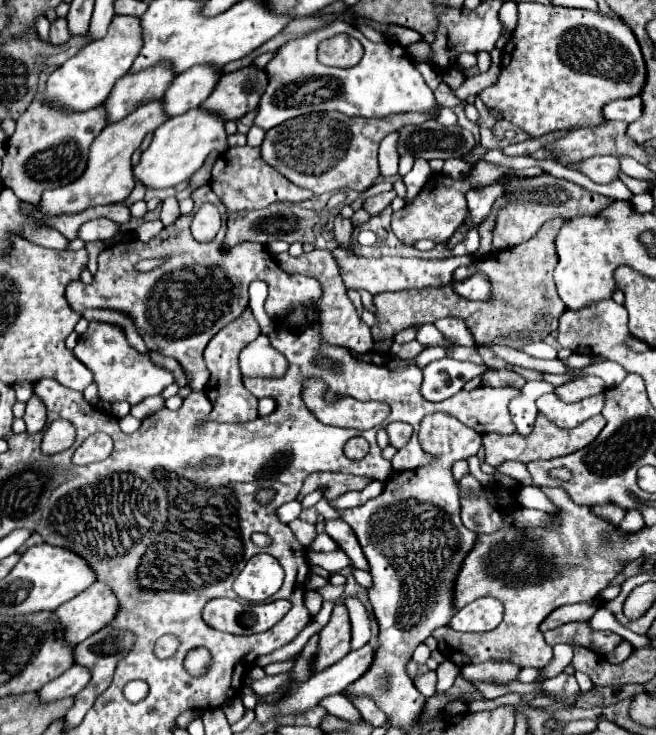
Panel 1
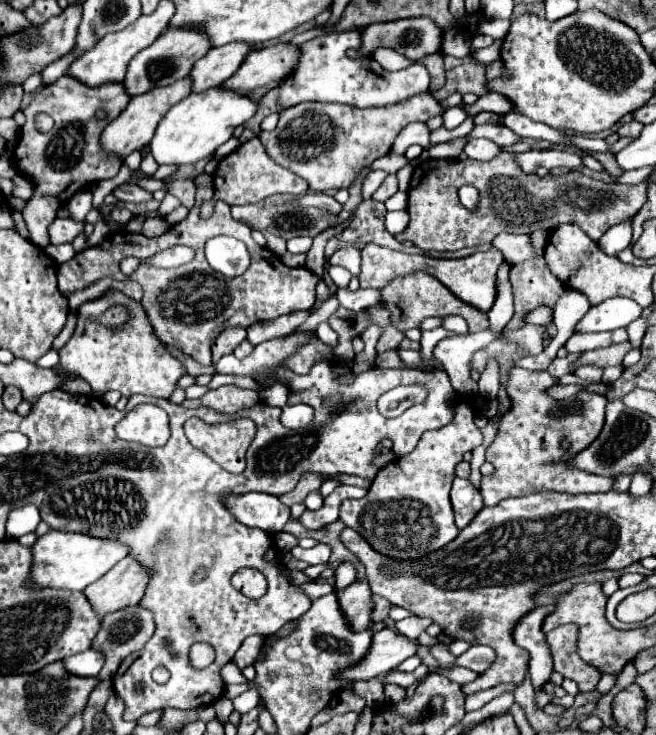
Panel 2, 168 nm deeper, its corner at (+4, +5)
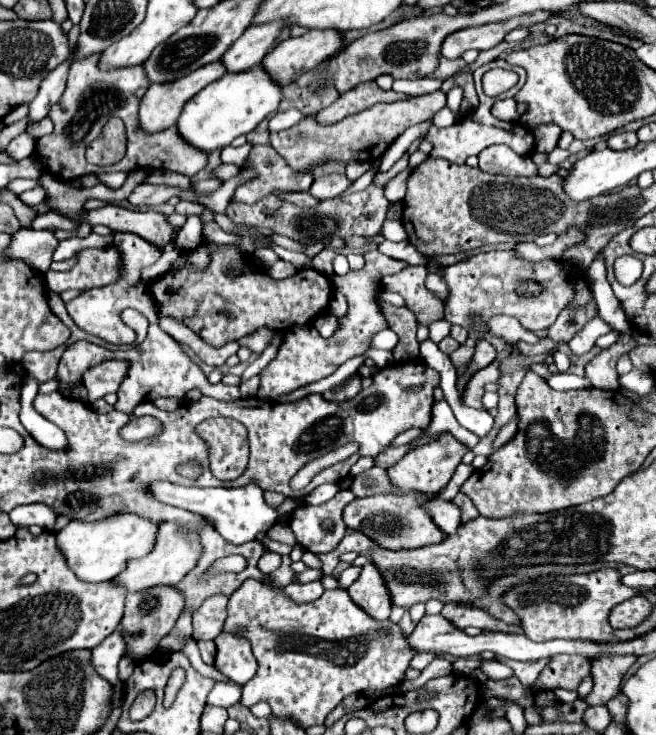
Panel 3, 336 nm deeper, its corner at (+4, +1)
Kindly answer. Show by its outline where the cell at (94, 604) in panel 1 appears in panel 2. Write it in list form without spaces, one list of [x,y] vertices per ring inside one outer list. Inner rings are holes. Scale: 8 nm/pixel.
[[[126,556],[108,574],[90,584],[84,594],[88,594],[92,608],[100,616],[106,616],[124,606],[138,604],[150,582],[150,576],[152,572],[146,570],[136,558]]]

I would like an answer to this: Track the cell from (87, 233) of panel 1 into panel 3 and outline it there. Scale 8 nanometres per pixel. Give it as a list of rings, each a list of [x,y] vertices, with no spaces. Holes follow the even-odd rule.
[[[22,228],[18,234],[12,236],[8,256],[24,258],[24,262],[32,264],[32,268],[46,272],[56,246],[58,246],[58,238],[52,230]]]

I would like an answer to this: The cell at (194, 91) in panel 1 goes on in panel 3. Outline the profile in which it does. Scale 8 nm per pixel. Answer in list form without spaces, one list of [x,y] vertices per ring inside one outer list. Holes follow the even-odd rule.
[[[260,24],[256,28],[248,28],[220,58],[226,72],[248,72],[258,66],[260,60],[268,54],[272,42],[282,32],[276,24]]]

